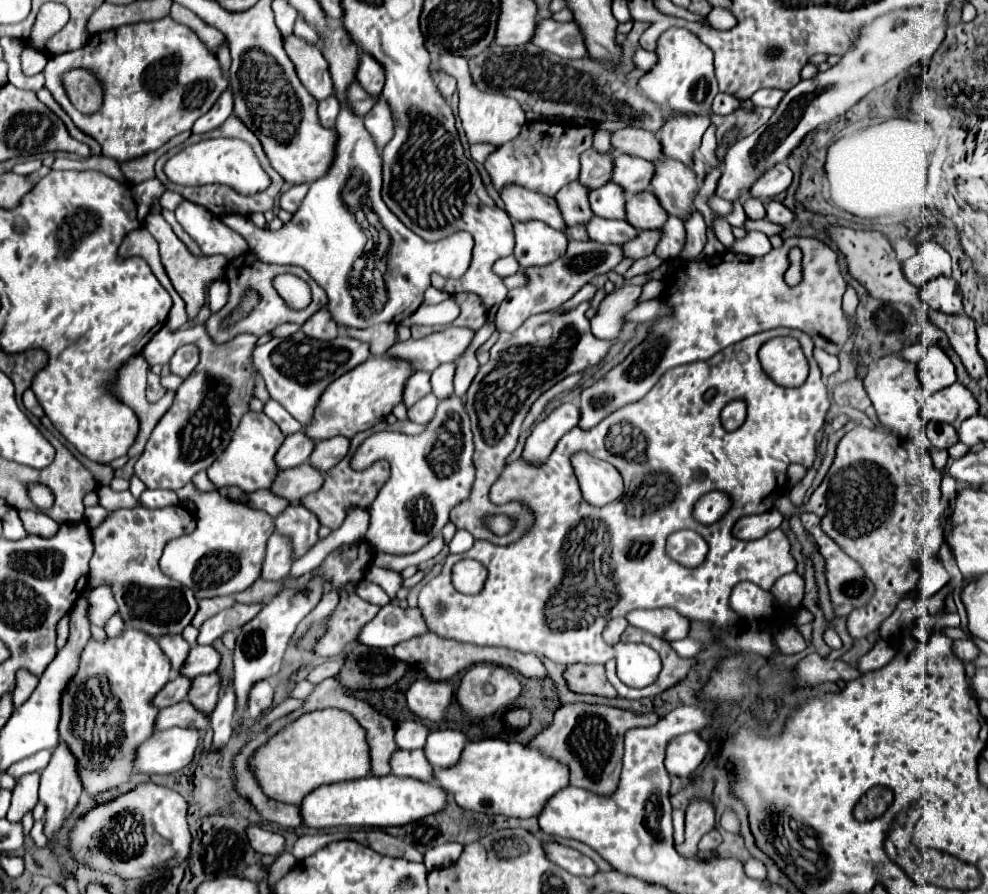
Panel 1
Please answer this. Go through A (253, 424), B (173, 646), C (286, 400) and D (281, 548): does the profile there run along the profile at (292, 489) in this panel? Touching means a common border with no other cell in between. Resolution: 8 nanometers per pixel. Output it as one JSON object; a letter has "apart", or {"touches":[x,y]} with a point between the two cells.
{"A":{"touches":[273,478]},"B":"apart","C":"apart","D":"apart"}

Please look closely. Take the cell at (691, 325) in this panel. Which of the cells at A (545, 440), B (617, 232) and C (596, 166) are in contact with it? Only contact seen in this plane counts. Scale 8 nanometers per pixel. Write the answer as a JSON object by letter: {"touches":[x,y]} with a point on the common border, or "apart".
{"A":{"touches":[579,414]},"B":"apart","C":"apart"}

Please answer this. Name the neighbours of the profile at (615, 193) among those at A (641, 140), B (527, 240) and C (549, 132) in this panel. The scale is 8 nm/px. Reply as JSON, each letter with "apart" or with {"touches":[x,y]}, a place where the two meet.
{"A":"apart","B":"apart","C":"apart"}

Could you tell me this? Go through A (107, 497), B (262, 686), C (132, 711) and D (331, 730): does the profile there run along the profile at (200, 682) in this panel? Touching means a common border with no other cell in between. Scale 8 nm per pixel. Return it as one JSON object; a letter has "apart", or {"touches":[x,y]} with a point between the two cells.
{"A":"apart","B":"apart","C":"apart","D":"apart"}

